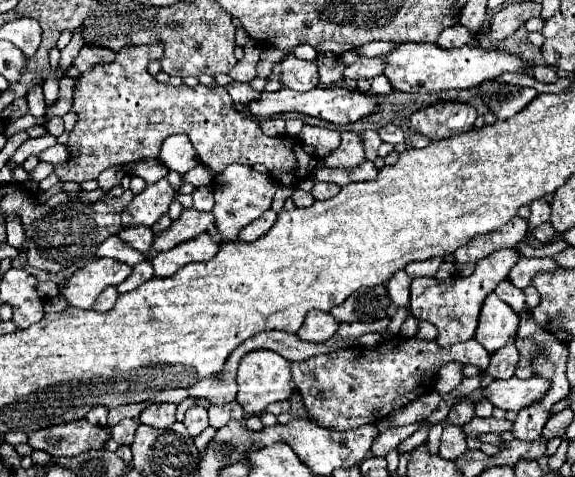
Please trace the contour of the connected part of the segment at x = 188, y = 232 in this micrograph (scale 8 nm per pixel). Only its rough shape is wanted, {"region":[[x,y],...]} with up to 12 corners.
{"region":[[183,210],[155,236],[145,260],[209,234],[219,240],[211,212]]}

